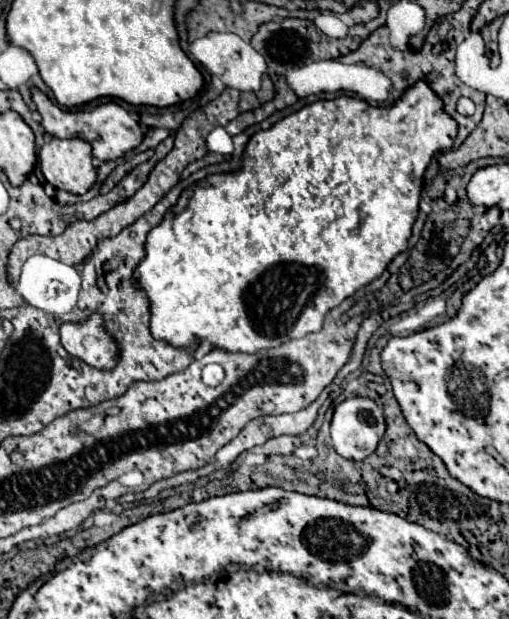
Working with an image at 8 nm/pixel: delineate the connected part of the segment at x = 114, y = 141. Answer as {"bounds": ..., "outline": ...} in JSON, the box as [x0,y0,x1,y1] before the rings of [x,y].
{"bounds":[32,87,142,161],"outline":[[[32,87],[32,101],[36,105],[36,111],[40,113],[42,117],[42,127],[46,129],[46,133],[50,133],[52,137],[58,137],[58,139],[82,139],[86,143],[92,145],[92,155],[100,161],[110,161],[110,159],[120,159],[124,157],[128,151],[132,151],[134,147],[140,145],[142,141],[142,131],[140,131],[140,125],[138,121],[134,121],[130,117],[128,111],[124,111],[120,105],[116,103],[104,103],[100,107],[94,107],[90,111],[84,111],[84,109],[78,109],[78,111],[72,111],[72,109],[60,109],[58,105],[54,105],[40,89]]]}

